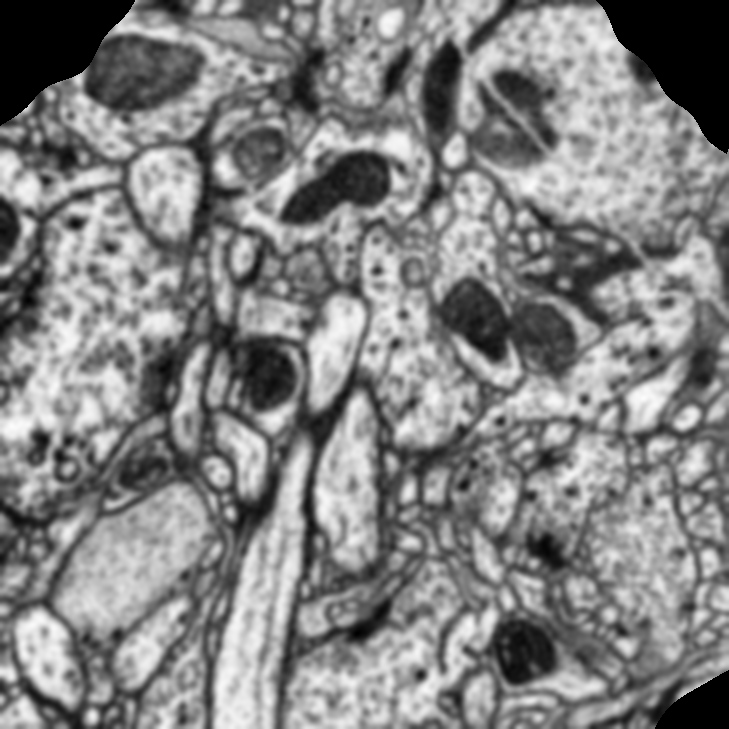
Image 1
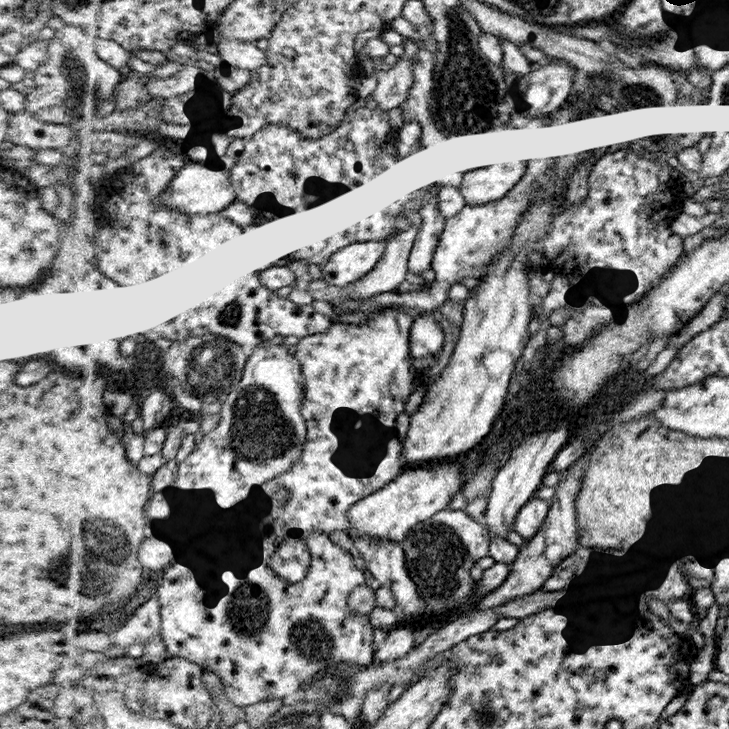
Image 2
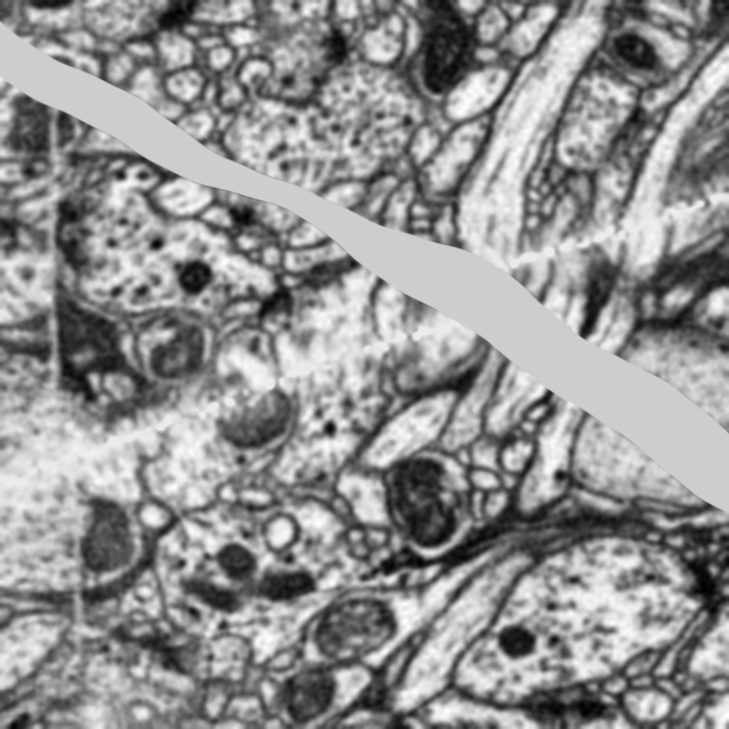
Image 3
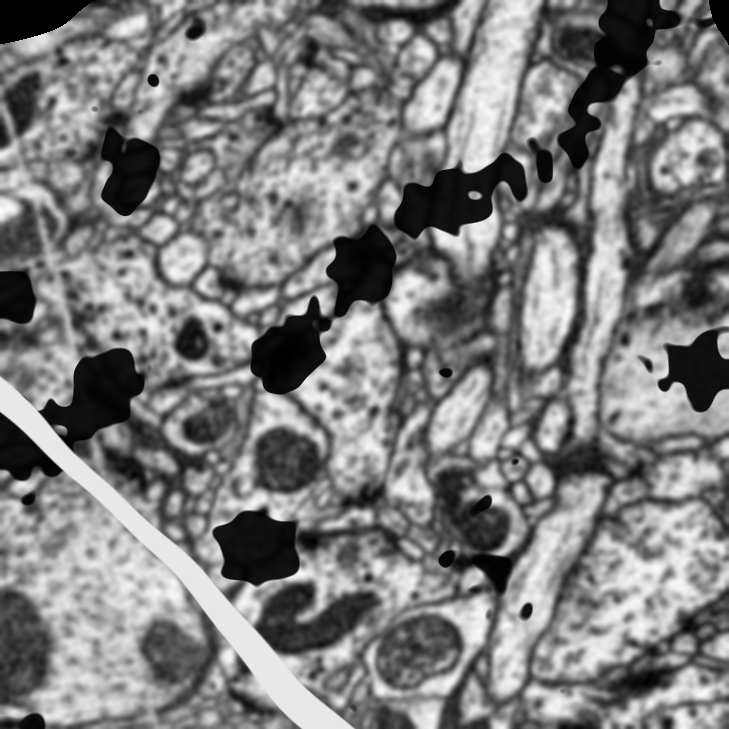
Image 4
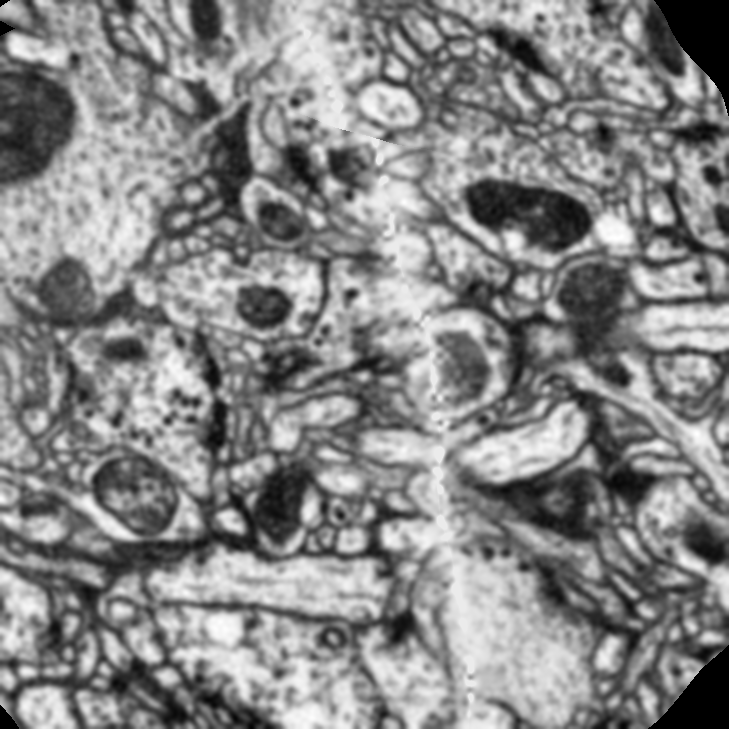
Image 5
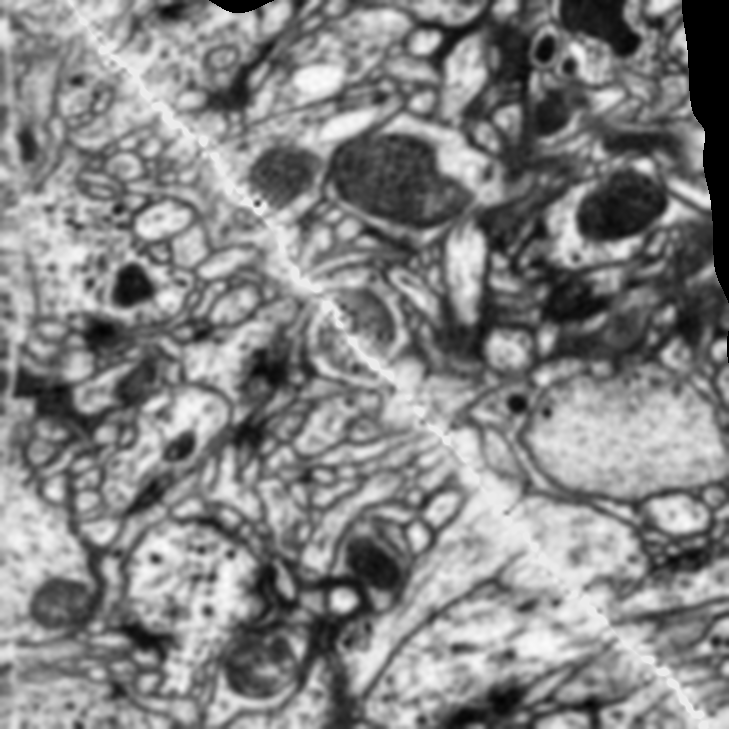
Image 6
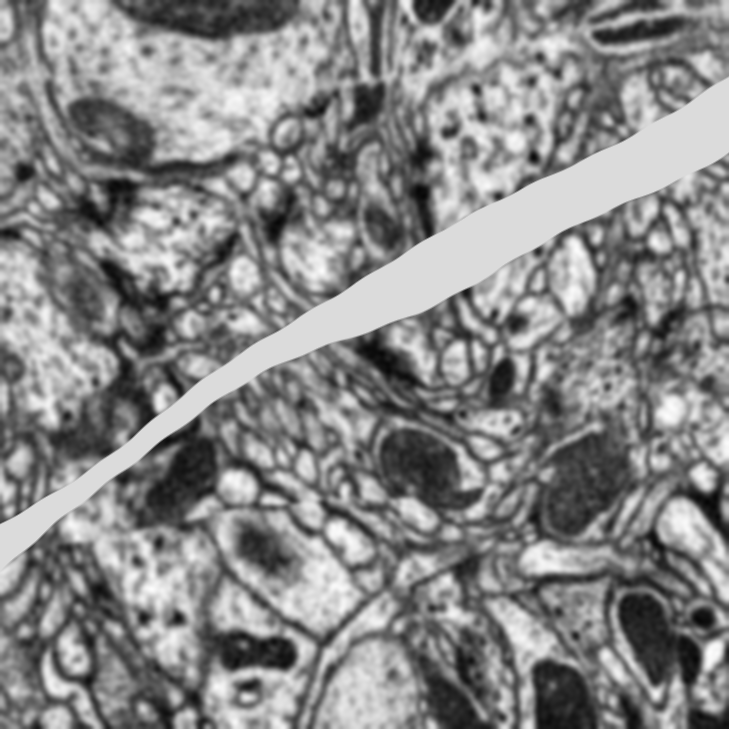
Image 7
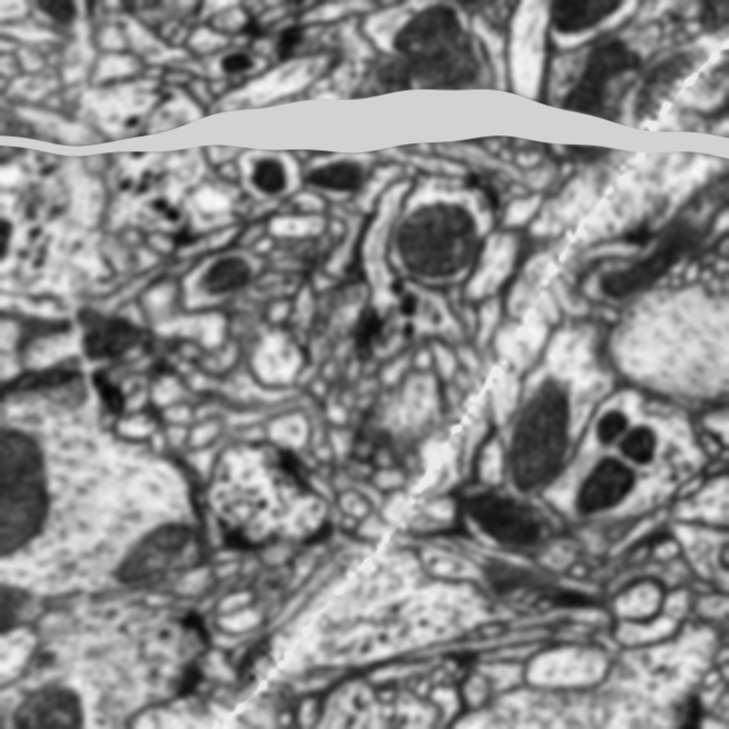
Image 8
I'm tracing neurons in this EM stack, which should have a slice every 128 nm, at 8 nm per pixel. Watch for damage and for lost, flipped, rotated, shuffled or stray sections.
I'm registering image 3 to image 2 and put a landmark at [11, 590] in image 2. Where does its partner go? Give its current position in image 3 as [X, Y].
[16, 559]

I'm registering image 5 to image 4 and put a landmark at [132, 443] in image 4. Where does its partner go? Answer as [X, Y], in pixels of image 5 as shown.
[229, 157]

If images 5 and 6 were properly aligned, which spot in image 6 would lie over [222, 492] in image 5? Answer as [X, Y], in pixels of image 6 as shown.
[314, 591]

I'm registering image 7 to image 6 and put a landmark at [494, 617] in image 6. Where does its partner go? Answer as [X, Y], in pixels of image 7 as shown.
[198, 608]

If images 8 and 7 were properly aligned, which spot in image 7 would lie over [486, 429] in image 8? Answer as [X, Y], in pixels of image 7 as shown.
[265, 480]

